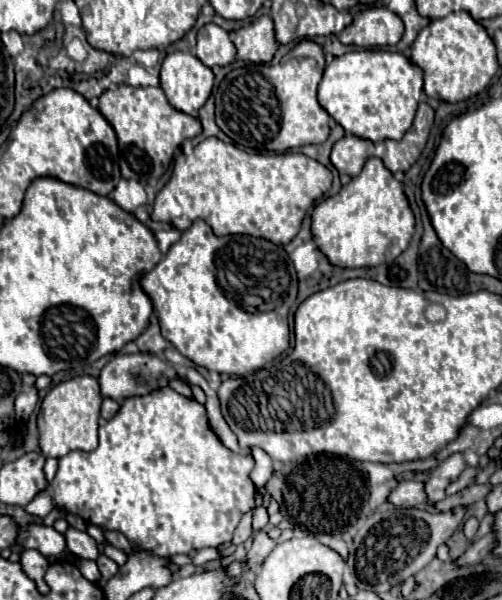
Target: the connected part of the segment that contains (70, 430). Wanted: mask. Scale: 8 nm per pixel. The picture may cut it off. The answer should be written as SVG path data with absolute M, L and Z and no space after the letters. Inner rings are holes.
M76 376L50 388L44 396L38 414L38 442L44 456L62 458L72 450L94 450L98 446L98 420L100 420L100 386L92 376Z

